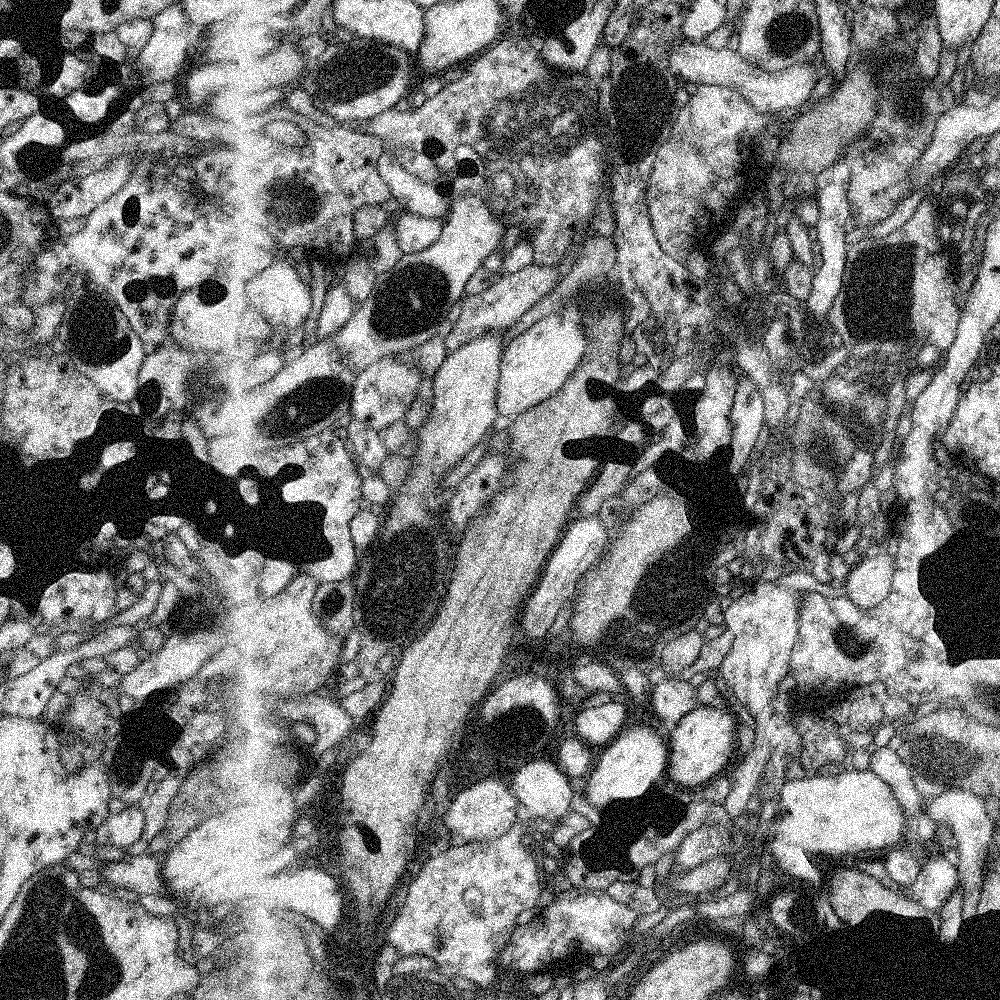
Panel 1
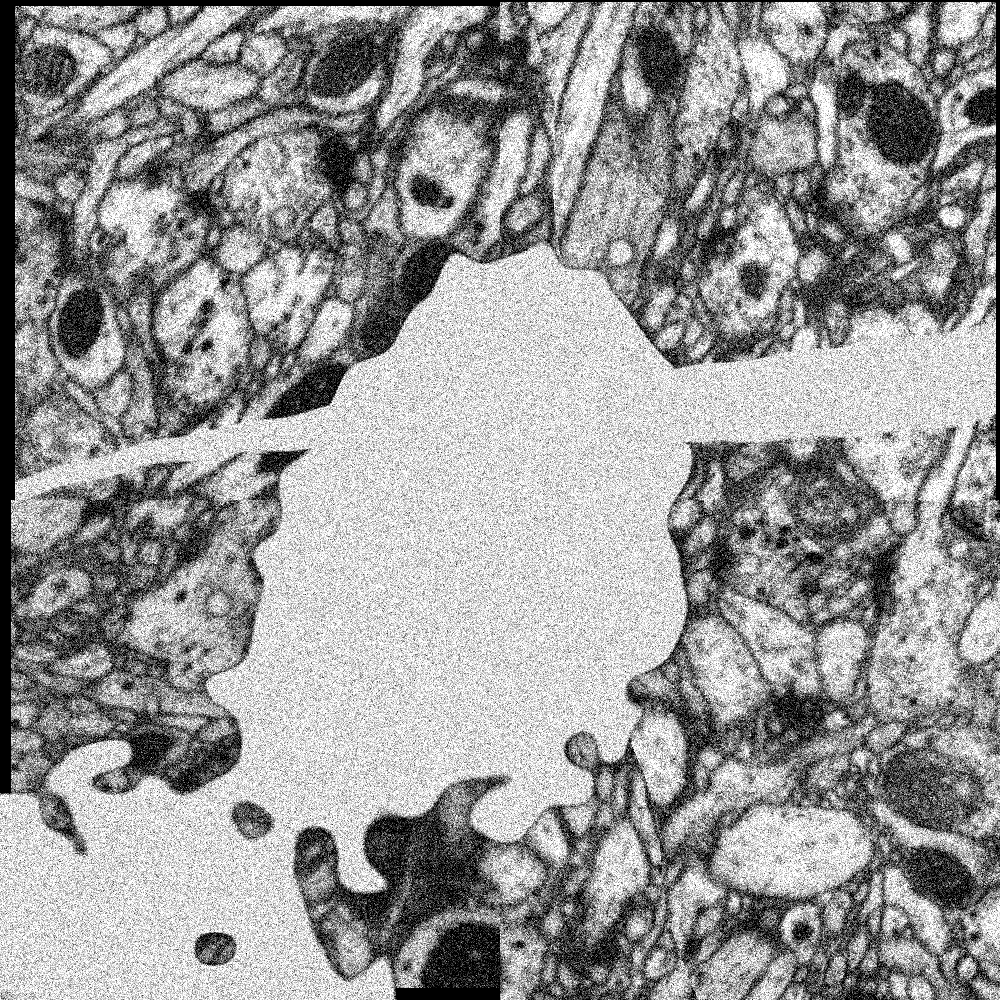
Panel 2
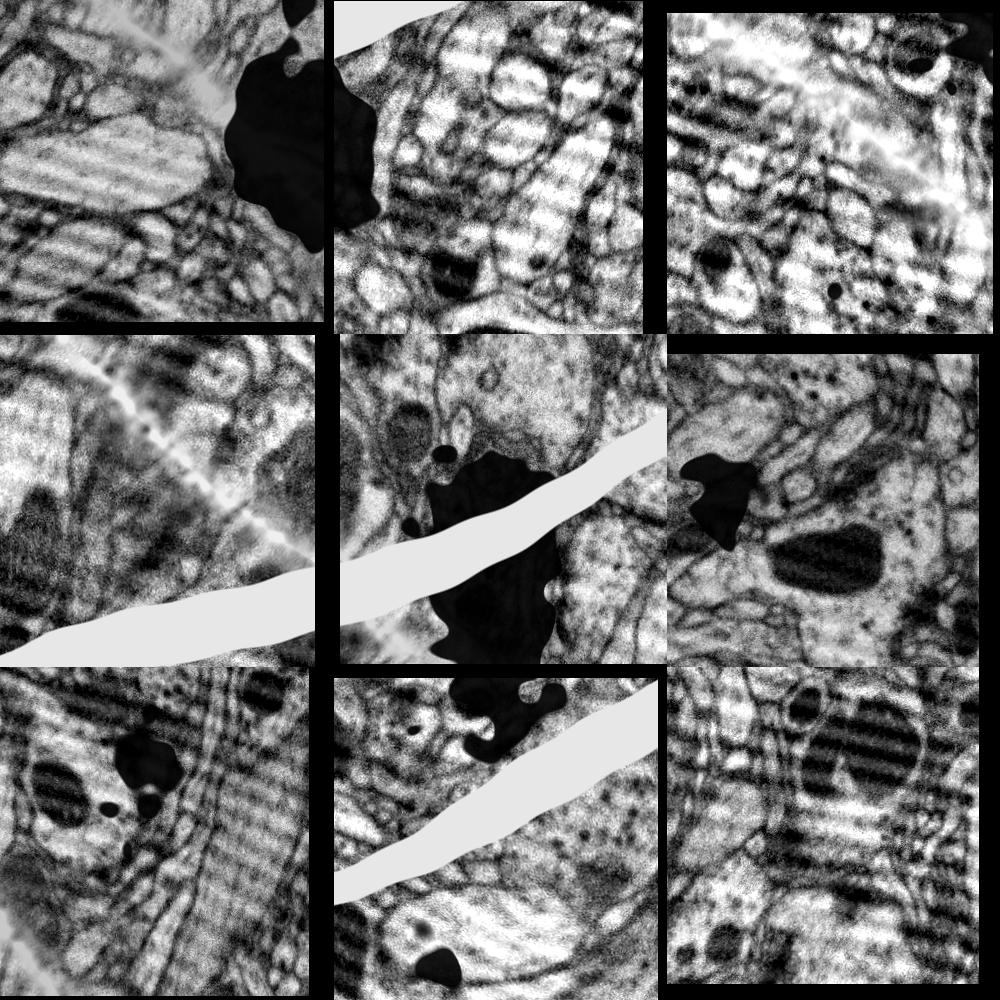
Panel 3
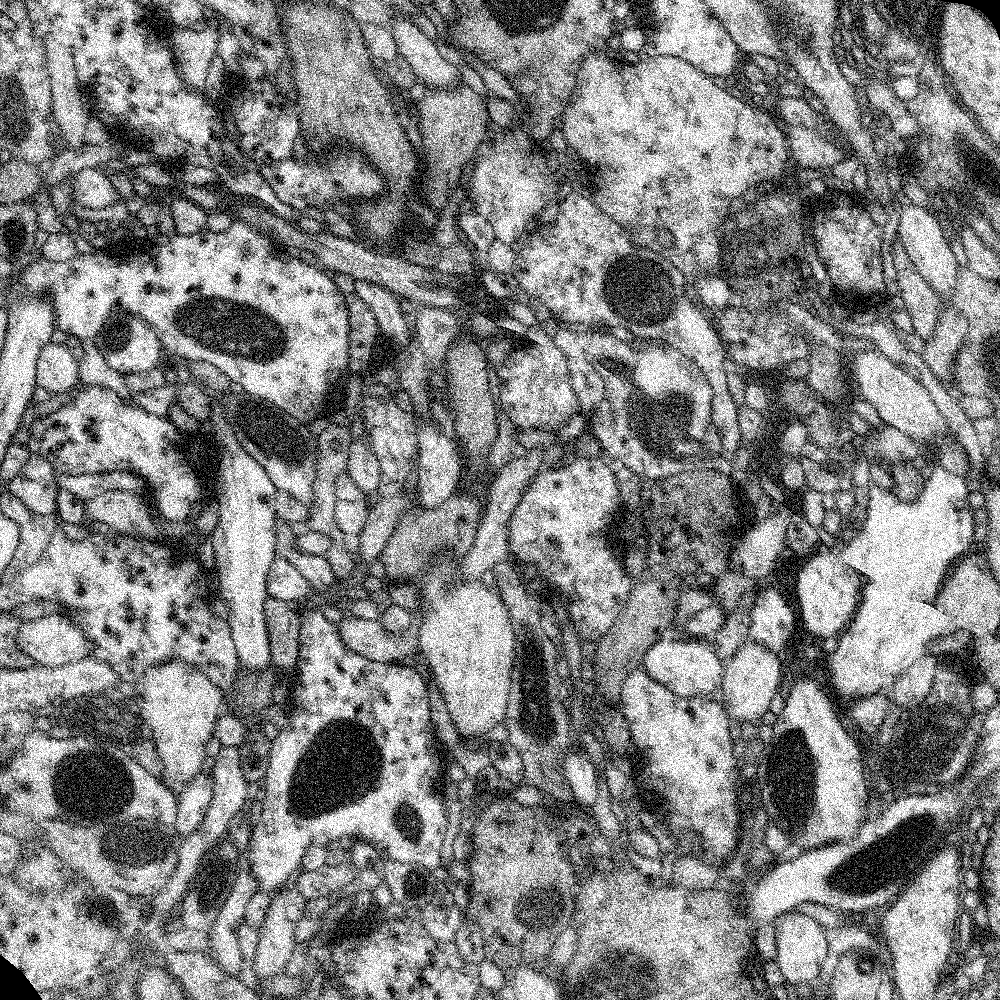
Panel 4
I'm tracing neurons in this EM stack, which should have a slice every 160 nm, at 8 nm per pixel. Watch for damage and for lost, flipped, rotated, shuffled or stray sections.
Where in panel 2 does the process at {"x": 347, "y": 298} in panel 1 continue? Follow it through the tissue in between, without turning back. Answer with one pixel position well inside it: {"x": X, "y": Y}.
{"x": 326, "y": 335}

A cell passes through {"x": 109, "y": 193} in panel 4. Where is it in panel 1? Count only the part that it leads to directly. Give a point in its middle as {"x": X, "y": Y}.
{"x": 458, "y": 29}

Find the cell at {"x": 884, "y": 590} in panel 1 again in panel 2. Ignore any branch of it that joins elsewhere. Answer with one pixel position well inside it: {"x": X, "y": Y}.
{"x": 843, "y": 644}

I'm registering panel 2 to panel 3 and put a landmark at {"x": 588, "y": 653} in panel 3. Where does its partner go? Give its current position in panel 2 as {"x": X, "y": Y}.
{"x": 900, "y": 663}

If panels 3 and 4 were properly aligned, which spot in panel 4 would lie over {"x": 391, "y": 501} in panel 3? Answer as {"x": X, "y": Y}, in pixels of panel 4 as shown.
{"x": 674, "y": 353}

